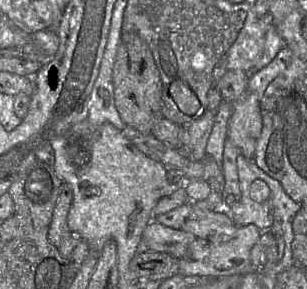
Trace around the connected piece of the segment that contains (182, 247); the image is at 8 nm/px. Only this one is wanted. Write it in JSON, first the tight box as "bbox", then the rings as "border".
{"bbox":[139,220,195,258],"border":[[[154,220],[147,224],[142,233],[139,253],[152,250],[181,258],[187,255],[189,246],[195,238],[195,235],[182,229],[167,227]]]}

